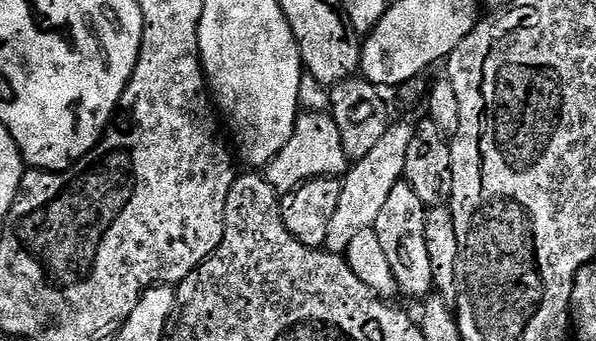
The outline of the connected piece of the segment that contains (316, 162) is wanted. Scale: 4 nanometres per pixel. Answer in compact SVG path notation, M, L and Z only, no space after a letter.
M304 111L295 124L293 138L289 138L285 150L281 150L281 154L277 154L277 158L273 158L273 162L267 165L265 175L276 192L282 194L292 192L305 181L318 176L342 177L348 168L349 161L335 119L326 111Z

